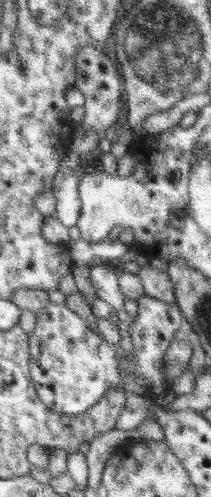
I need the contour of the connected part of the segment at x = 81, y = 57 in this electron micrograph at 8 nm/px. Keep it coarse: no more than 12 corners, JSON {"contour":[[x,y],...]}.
{"contour":[[97,46],[76,53],[81,131],[115,127],[123,82]]}

